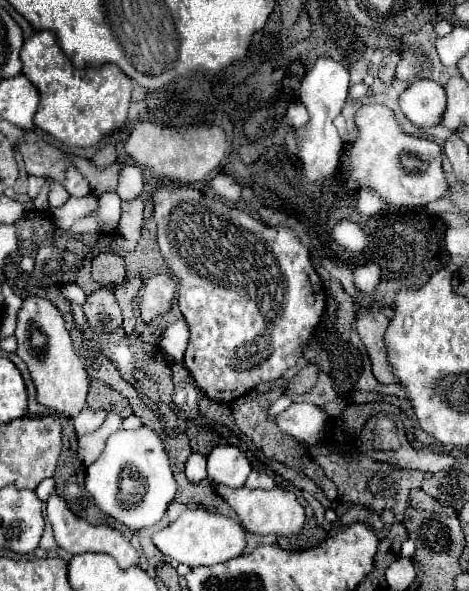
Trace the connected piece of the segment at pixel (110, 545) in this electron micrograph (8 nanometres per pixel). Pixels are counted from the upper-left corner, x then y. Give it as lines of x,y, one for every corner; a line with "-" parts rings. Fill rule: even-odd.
56,492
50,494
48,502
46,502
46,516
54,528
54,536
56,536
56,542
60,548
68,550
70,554
84,554
84,552
104,552
104,554
110,554
118,564
120,568
130,568
134,564
138,564
138,552
134,550
134,546
116,530
116,528
110,528
106,524
90,524
86,522
84,518
78,518
66,504
64,498
60,498

